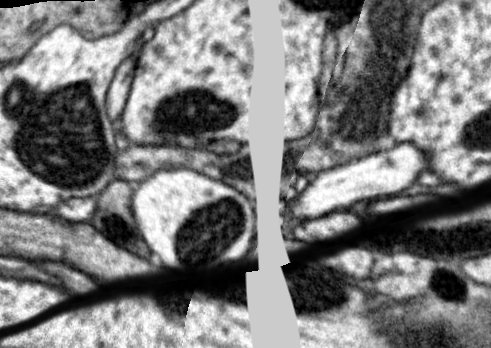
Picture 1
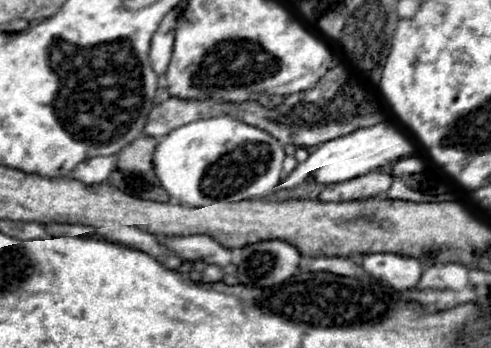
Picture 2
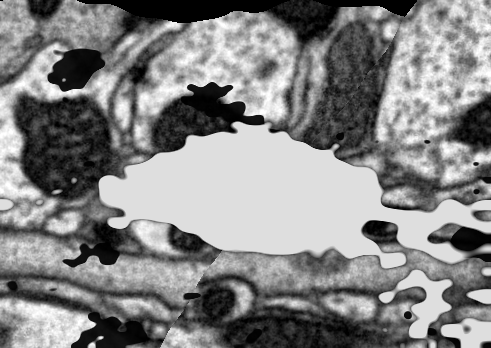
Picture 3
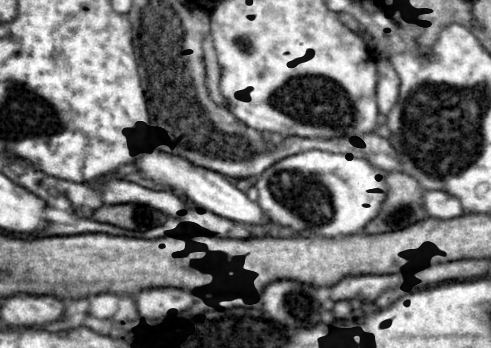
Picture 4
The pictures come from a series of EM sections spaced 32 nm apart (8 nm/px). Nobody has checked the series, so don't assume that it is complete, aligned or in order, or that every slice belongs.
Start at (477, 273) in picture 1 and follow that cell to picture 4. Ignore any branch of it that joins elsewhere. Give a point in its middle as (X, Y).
(40, 311)

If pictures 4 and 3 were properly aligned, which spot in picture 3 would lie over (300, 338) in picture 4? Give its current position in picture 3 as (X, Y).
(215, 337)

